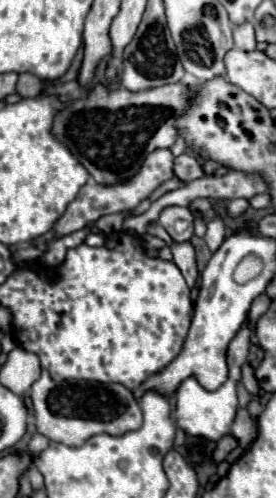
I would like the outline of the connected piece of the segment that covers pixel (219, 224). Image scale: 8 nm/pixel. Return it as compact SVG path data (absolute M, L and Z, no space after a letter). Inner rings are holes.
M215 219L211 223L207 223L207 235L205 235L205 243L209 247L211 253L215 253L221 243L225 239L225 227L223 227L223 221L221 219Z

